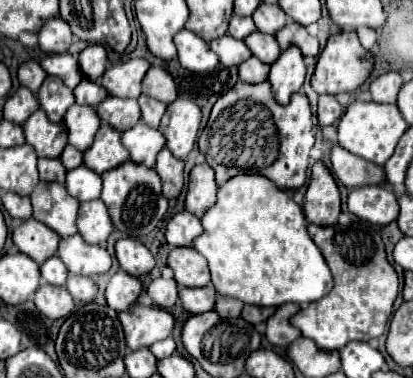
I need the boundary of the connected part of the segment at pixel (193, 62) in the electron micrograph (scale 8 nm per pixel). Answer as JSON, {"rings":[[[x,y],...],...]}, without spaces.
{"rings":[[[181,29],[175,35],[175,45],[177,45],[177,53],[179,53],[177,55],[179,63],[189,71],[195,71],[195,73],[213,71],[219,63],[217,55],[209,49],[209,45],[193,31]]]}

